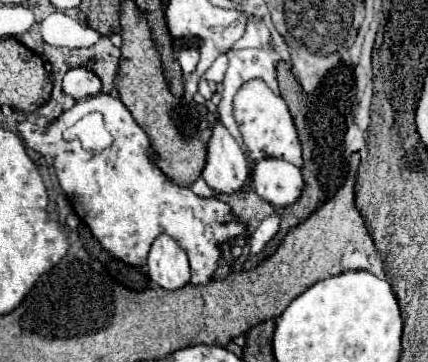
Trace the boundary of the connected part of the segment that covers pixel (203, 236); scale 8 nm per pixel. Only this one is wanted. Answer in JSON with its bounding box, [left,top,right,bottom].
[18,95,248,285]

